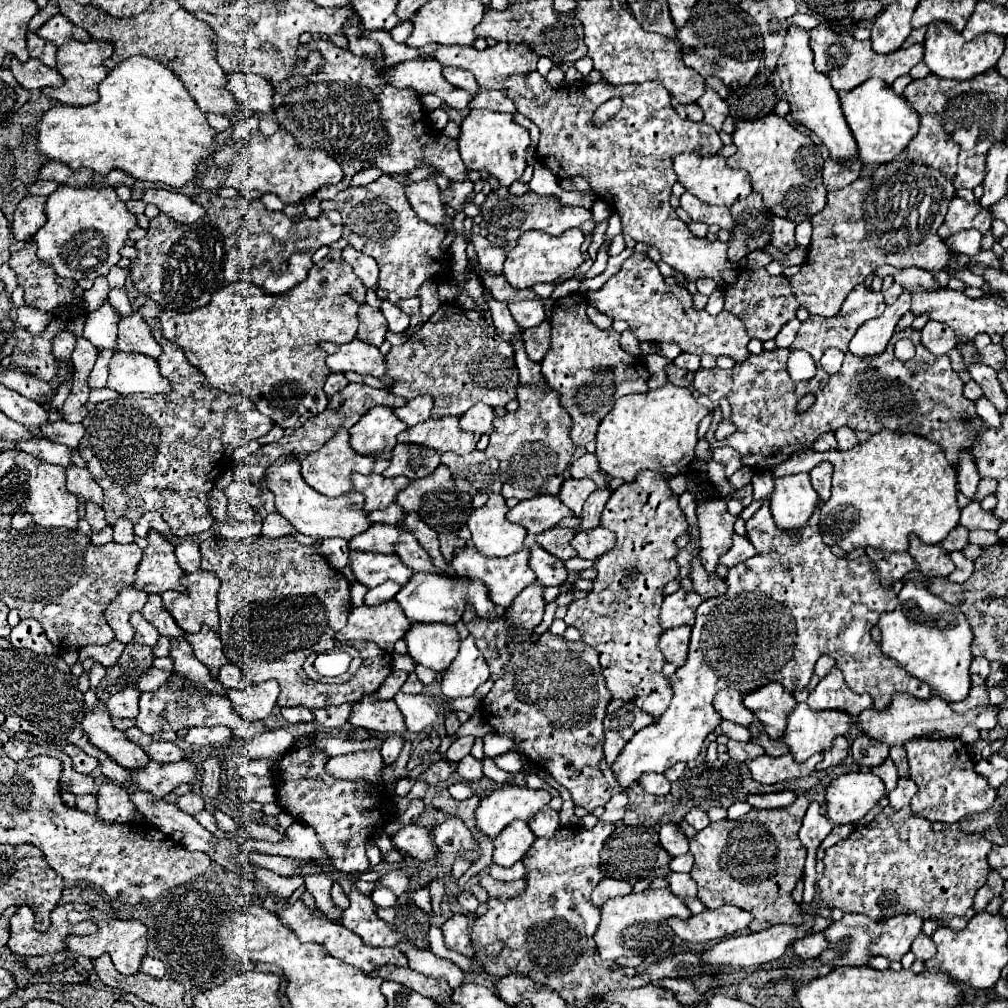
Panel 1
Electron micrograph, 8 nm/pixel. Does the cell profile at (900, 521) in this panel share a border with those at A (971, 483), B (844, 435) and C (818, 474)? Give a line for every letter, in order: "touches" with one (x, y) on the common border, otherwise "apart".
A: touches (957, 478)
B: touches (849, 449)
C: touches (831, 476)

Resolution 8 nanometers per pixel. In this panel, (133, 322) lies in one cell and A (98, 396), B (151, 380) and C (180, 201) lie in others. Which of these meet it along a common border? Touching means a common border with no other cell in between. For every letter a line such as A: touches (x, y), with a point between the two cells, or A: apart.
A: apart
B: touches (137, 352)
C: apart

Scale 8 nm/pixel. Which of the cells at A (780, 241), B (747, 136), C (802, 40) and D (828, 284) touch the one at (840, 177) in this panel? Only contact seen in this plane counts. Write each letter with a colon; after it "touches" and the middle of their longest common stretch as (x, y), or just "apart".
A: apart
B: touches (822, 177)
C: touches (843, 161)
D: touches (848, 184)

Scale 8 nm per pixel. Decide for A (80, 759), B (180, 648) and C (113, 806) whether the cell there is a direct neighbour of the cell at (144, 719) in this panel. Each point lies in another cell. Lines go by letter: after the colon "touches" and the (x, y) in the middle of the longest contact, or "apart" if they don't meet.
A: apart
B: touches (198, 683)
C: apart

